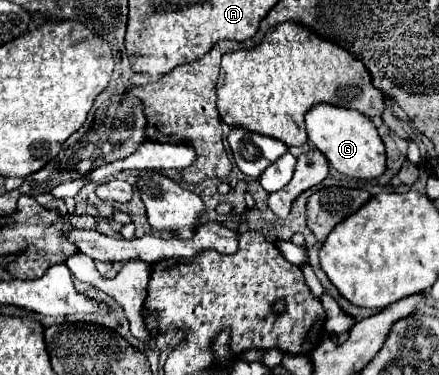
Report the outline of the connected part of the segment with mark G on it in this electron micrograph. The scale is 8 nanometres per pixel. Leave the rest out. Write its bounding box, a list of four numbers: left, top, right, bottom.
[305,103,385,179]

